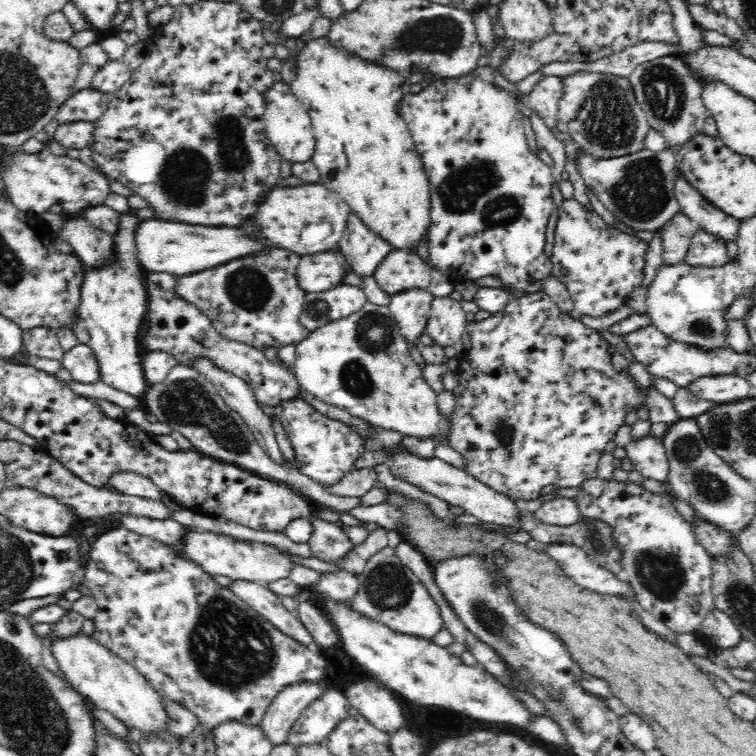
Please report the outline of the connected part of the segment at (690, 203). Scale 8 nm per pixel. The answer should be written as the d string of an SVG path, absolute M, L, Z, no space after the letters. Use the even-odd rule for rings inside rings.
M674 168L674 173L676 173L674 194L681 212L689 216L701 230L705 230L708 234L713 234L726 243L730 240L736 241L741 220L708 203L702 194L681 177L677 168Z

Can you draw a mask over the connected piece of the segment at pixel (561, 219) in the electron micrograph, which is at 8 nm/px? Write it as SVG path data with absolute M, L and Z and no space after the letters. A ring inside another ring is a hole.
M575 199L565 200L559 207L555 227L555 238L551 261L553 275L566 286L573 300L574 314L586 316L604 316L627 304L628 294L641 285L644 273L645 254L648 247L637 236L621 232L613 225L608 225L596 211L588 210Z

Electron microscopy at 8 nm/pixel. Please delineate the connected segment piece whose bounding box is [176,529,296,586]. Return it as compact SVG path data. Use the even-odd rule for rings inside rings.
M188 529L183 539L183 546L176 547L178 553L196 562L208 574L228 576L233 580L246 580L256 582L262 586L288 577L290 570L296 566L288 555L284 555L277 547L265 543L252 543L251 541L238 541L233 537L223 536L212 532L198 533Z

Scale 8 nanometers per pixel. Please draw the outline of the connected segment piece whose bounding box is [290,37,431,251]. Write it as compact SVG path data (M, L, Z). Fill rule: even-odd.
M325 37L310 40L299 49L293 68L296 79L291 82L290 88L311 118L316 139L311 161L320 171L319 182L336 191L351 212L357 214L370 230L387 240L393 250L416 251L418 242L422 242L428 234L431 194L420 153L400 112L400 102L412 86L409 77L350 55L346 50L332 46Z

